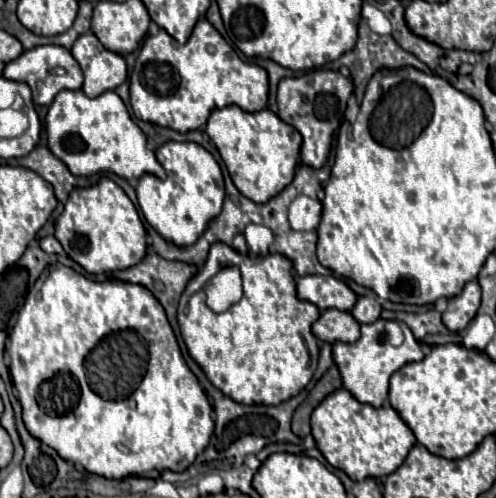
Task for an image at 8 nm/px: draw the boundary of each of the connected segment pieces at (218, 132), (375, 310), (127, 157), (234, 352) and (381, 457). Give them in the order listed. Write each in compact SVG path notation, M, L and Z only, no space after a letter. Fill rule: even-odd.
M226 106L210 114L206 134L216 144L232 182L252 202L268 202L292 182L302 136L274 112L244 112L238 106Z
M360 296L350 314L356 318L356 322L364 324L364 322L378 320L380 312L382 312L382 308L380 308L380 304L372 296Z
M62 90L50 104L46 118L44 118L44 126L46 126L50 152L56 158L60 158L62 162L66 162L66 166L72 174L92 176L92 174L100 174L100 172L114 172L116 176L126 178L126 180L140 178L142 174L154 174L162 180L166 178L166 172L162 170L154 152L146 146L144 132L134 124L134 120L128 114L126 104L122 102L122 98L116 92L104 92L98 98L88 98L82 90Z
M220 242L210 248L206 264L186 286L178 306L184 344L208 380L238 404L264 406L286 402L310 382L318 360L318 340L310 326L318 316L320 312L312 302L296 298L292 262L288 258L282 254L250 258ZM224 264L240 268L244 296L230 310L216 314L206 306L204 288Z
M340 388L326 396L312 412L312 436L324 458L354 480L382 478L392 474L416 444L412 430L392 406L372 408L358 402L348 390Z

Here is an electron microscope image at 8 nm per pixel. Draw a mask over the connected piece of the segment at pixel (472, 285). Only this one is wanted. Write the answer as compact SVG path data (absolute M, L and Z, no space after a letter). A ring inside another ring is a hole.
M472 280L464 286L464 290L458 296L448 300L448 308L442 314L444 326L452 332L464 330L476 316L478 306L480 306L480 286L476 280Z

